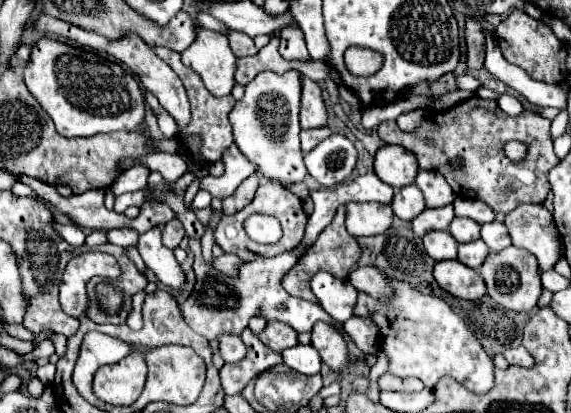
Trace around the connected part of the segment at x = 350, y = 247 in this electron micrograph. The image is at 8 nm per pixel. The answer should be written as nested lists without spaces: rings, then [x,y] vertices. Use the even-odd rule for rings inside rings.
[[[341,205],[337,209],[337,215],[335,219],[321,231],[321,235],[317,237],[317,241],[313,243],[313,247],[299,259],[299,263],[283,277],[283,287],[287,289],[287,293],[295,295],[295,297],[301,297],[301,299],[307,299],[307,301],[317,301],[313,295],[311,295],[311,289],[309,289],[309,279],[311,275],[315,275],[317,271],[327,271],[339,279],[347,279],[349,271],[353,269],[353,265],[359,261],[361,257],[361,249],[355,241],[353,235],[349,235],[345,231],[345,205]]]

